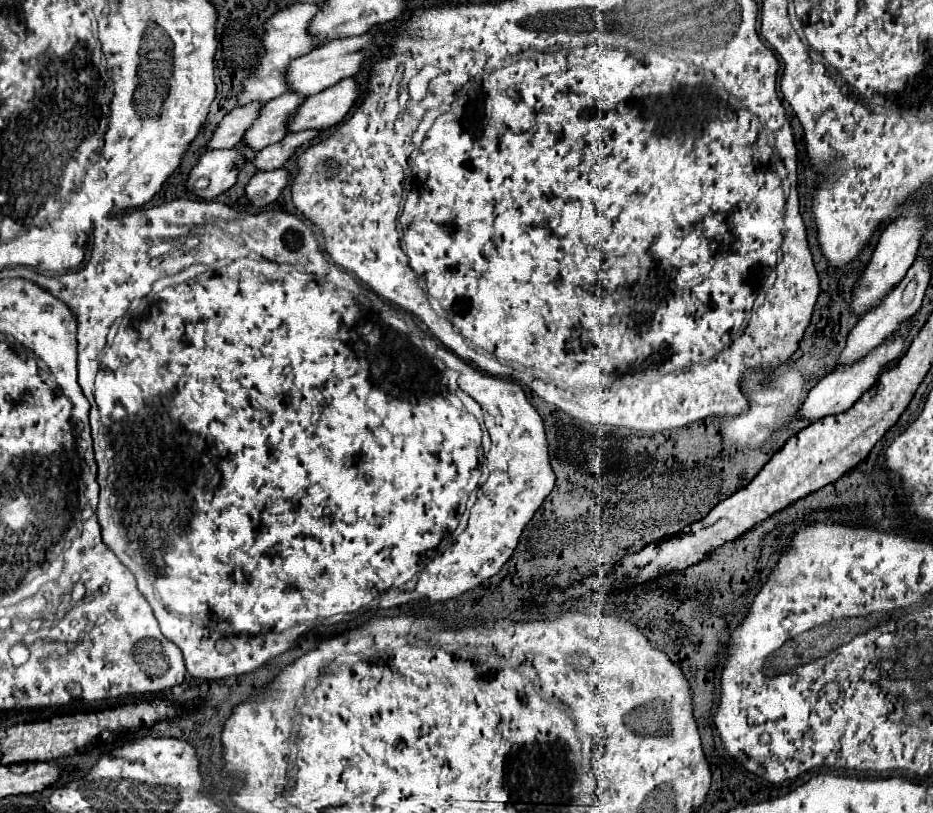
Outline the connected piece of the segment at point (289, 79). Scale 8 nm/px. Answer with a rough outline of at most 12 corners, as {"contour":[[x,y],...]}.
{"contour":[[371,35],[331,41],[289,63],[291,93],[317,95],[377,51]]}

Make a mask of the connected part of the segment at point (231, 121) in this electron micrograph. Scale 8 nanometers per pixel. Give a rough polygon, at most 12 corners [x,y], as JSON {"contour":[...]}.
{"contour":[[261,105],[229,111],[207,141],[207,151],[233,149]]}

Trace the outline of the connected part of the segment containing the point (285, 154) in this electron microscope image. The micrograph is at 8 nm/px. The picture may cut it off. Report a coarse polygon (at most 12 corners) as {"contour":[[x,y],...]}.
{"contour":[[321,131],[289,133],[257,151],[257,171],[279,169]]}

